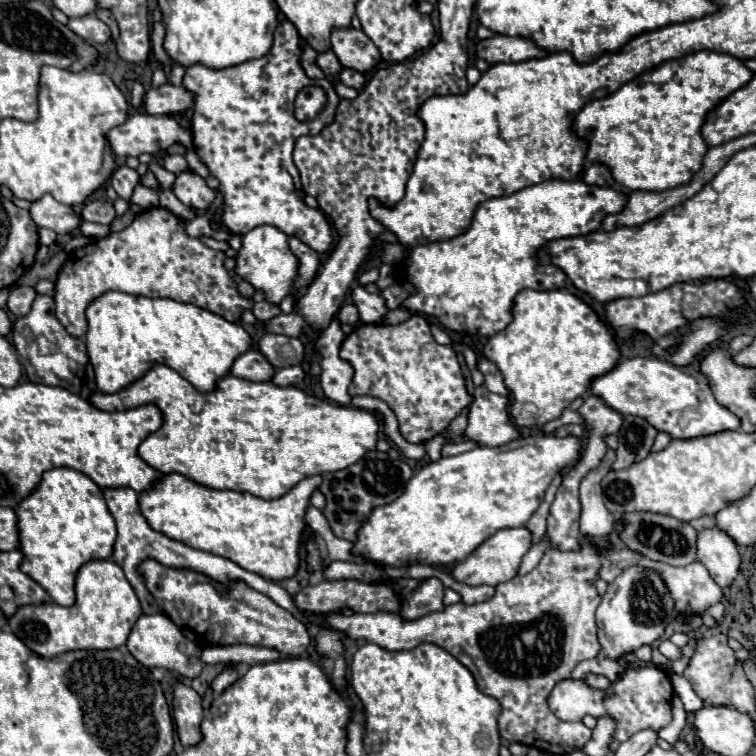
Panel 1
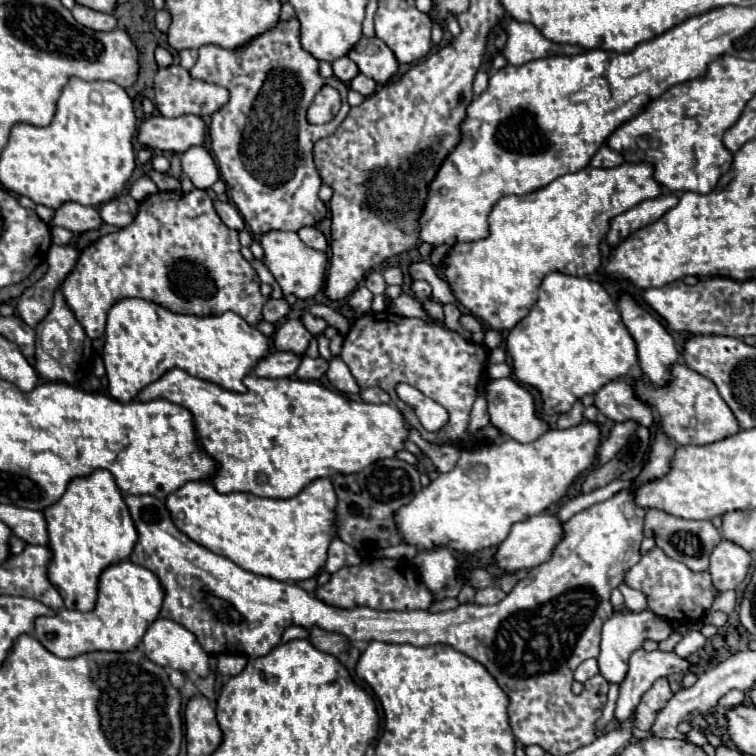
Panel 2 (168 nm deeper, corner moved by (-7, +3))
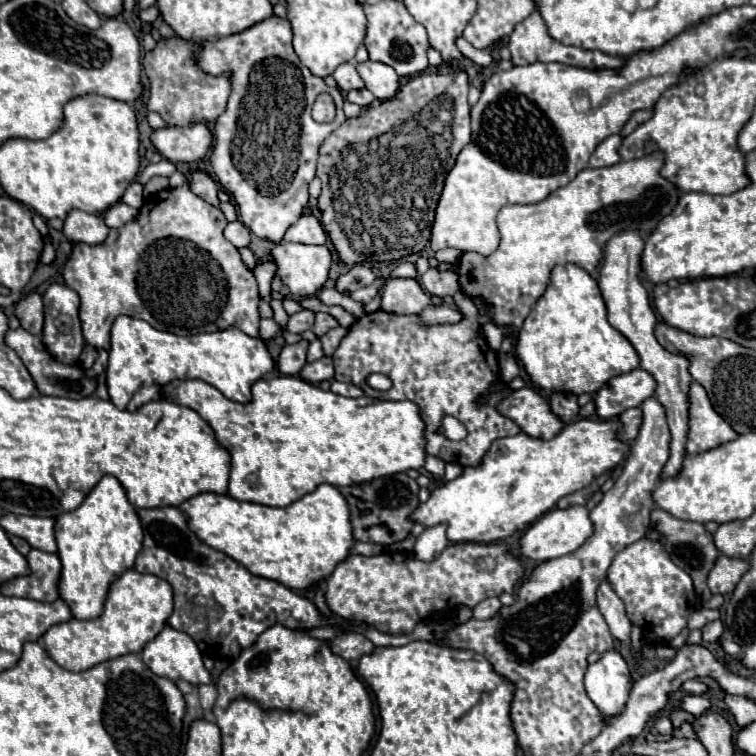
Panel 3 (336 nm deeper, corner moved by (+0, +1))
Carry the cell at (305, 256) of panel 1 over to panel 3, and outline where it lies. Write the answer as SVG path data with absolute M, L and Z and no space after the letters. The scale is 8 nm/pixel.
M302 215L294 225L288 227L284 241L294 243L308 243L308 245L324 245L326 231L322 229L320 221L314 215Z

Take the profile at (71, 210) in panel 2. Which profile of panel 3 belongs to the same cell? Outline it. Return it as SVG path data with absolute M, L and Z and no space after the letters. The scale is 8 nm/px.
M70 211L64 221L64 235L74 243L98 245L108 237L108 227L102 217L84 211Z

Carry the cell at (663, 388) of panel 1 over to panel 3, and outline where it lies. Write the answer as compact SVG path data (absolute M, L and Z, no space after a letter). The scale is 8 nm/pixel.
M692 383L690 387L690 433L686 451L704 453L722 443L734 441L738 433L714 411L702 385Z

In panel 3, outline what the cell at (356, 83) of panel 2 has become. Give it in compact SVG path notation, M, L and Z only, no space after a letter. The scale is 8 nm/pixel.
M368 89L350 91L350 93L346 95L346 99L348 99L350 103L356 103L356 105L360 105L360 107L368 107L368 105L372 105L372 103L374 103L374 95L372 95Z

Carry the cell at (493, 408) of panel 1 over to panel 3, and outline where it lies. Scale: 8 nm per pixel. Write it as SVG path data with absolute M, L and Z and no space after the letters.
M530 387L514 391L498 405L498 411L516 421L524 433L540 439L552 439L564 427L562 419L550 411L548 401Z

